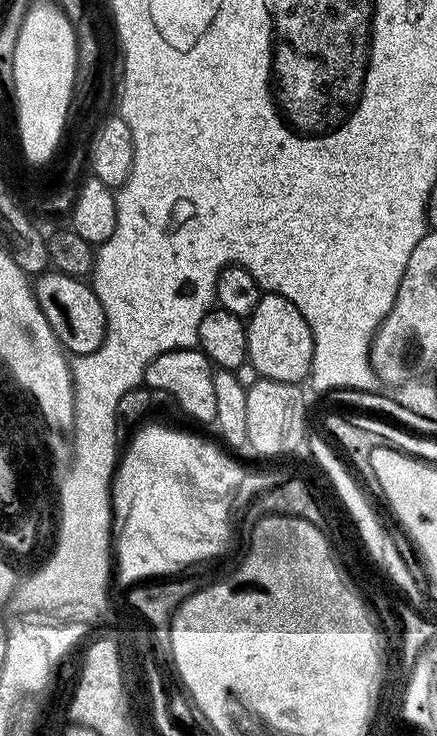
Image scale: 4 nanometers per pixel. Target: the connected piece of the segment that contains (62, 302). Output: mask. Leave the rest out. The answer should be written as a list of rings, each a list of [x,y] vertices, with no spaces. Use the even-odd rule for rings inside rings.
[[[46,270],[35,279],[33,292],[65,353],[78,357],[101,348],[107,332],[107,320],[98,296],[87,281],[57,270]]]

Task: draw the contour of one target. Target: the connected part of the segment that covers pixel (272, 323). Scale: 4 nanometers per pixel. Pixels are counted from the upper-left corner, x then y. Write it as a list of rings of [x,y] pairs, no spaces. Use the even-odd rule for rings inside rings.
[[[264,292],[258,306],[254,306],[251,316],[247,317],[248,325],[248,363],[258,370],[258,374],[265,380],[274,382],[290,382],[300,384],[309,379],[314,358],[314,338],[310,334],[310,326],[306,326],[306,318],[298,314],[298,306],[276,292]]]

